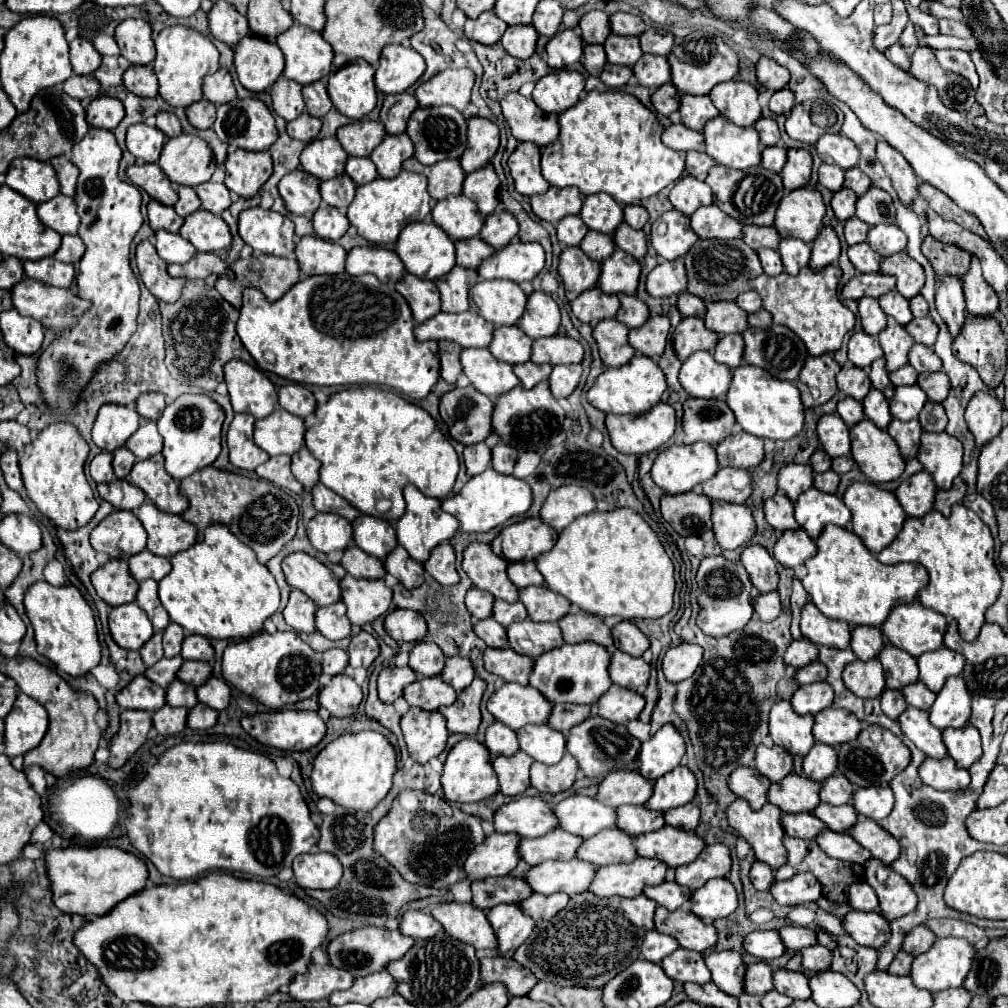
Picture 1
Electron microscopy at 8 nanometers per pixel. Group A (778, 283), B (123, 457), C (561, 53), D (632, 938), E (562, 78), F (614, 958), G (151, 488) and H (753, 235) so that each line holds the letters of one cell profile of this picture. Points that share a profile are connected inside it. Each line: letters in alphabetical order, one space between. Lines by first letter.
A
B
C
D F
E
G
H

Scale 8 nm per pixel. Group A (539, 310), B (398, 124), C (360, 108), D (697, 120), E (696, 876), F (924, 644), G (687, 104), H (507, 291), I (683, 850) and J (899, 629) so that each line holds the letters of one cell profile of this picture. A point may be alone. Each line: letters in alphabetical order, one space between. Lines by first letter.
A
B
C
D G
E
F J
H
I

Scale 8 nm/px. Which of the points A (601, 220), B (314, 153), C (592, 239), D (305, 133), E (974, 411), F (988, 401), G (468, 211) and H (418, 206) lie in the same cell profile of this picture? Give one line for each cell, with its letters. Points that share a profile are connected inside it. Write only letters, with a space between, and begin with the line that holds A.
A
B
C
D
E F
G
H

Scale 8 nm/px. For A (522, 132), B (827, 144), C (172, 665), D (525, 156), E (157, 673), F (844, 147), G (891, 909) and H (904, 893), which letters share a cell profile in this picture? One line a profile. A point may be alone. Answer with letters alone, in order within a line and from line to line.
A
B F
C E
D
G H

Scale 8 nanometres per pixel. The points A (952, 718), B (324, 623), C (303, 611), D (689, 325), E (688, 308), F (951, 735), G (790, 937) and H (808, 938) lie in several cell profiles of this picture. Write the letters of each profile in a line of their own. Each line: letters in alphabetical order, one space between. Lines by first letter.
A
B
C
D
E
F
G H

